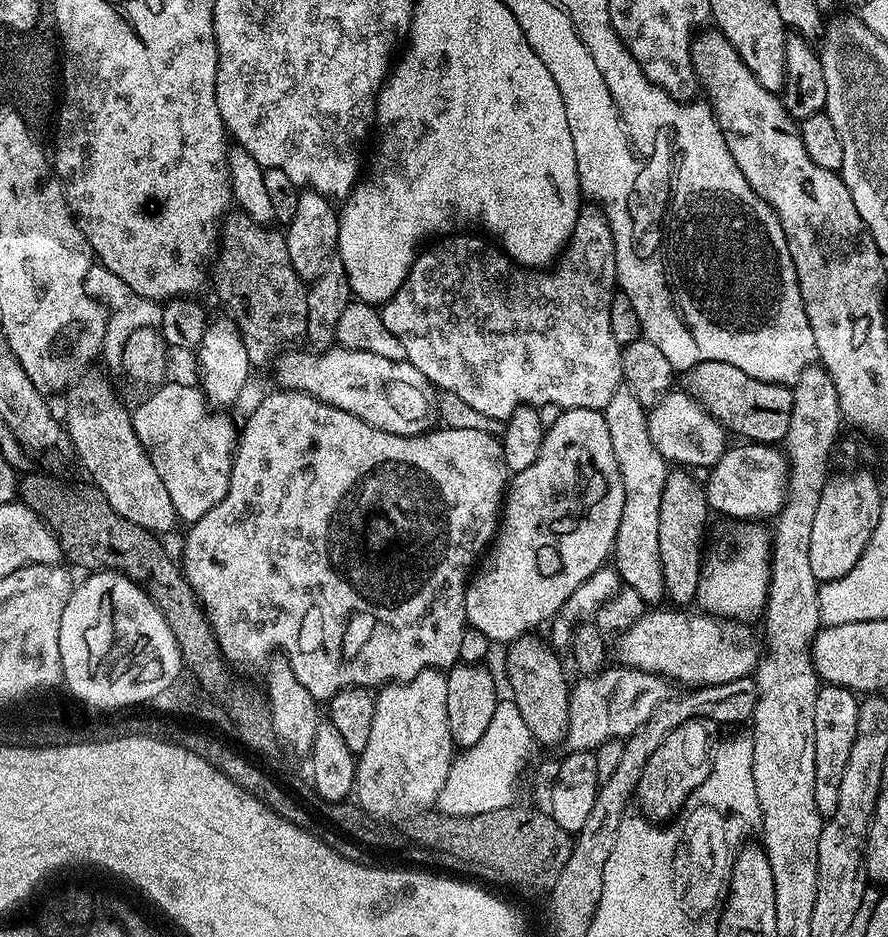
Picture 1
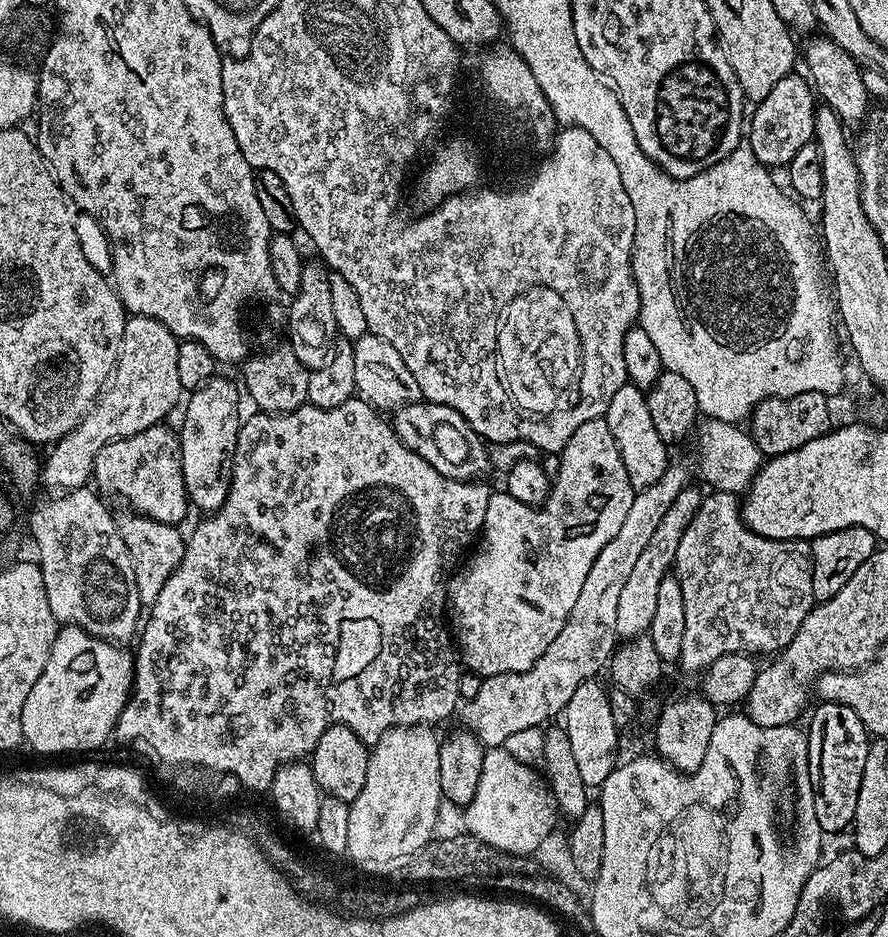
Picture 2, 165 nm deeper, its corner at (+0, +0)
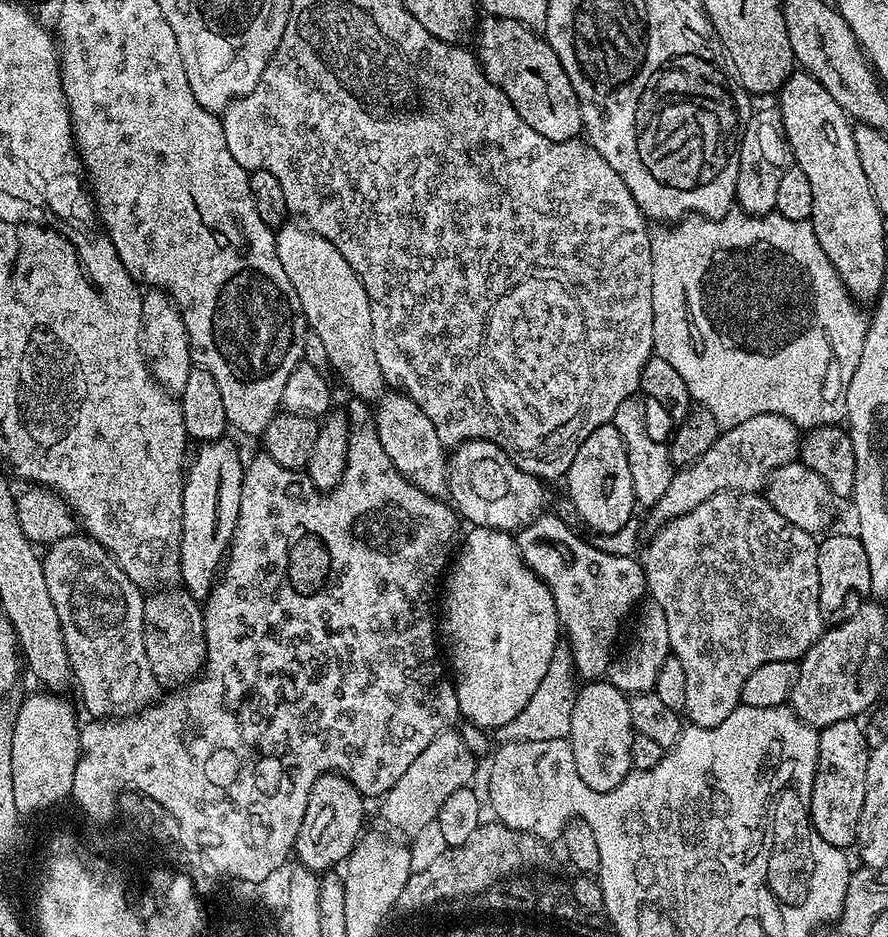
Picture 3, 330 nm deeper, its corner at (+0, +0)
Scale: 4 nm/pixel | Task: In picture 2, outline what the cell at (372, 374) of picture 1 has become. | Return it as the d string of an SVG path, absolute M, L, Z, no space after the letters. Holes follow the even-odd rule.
M417 402L414 404L405 404L404 407L395 409L390 423L392 429L396 431L396 436L406 447L414 454L418 454L438 474L442 474L451 480L470 480L479 481L480 476L488 468L488 448L484 437L479 436L454 410L445 404L430 404L427 402Z

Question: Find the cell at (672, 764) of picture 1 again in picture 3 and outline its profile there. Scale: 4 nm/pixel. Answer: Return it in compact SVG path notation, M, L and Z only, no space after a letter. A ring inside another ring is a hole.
M751 492L714 494L710 498L706 498L706 502L702 502L702 506L694 506L694 510L663 525L653 536L656 537L649 542L648 553L642 556L646 573L646 590L651 599L666 614L667 629L670 632L671 655L676 656L678 662L682 662L682 671L686 673L686 706L683 715L689 725L697 728L713 728L718 726L718 722L730 718L736 709L741 707L742 686L746 682L746 678L750 678L750 674L754 674L754 670L758 670L758 666L762 666L766 662L799 661L800 657L810 650L812 643L820 639L820 634L826 627L826 621L824 621L826 614L820 609L818 602L820 593L818 590L818 540L813 533L802 530L791 524L786 518L782 518L782 514L778 514L778 510L774 510L774 506L763 495Z

